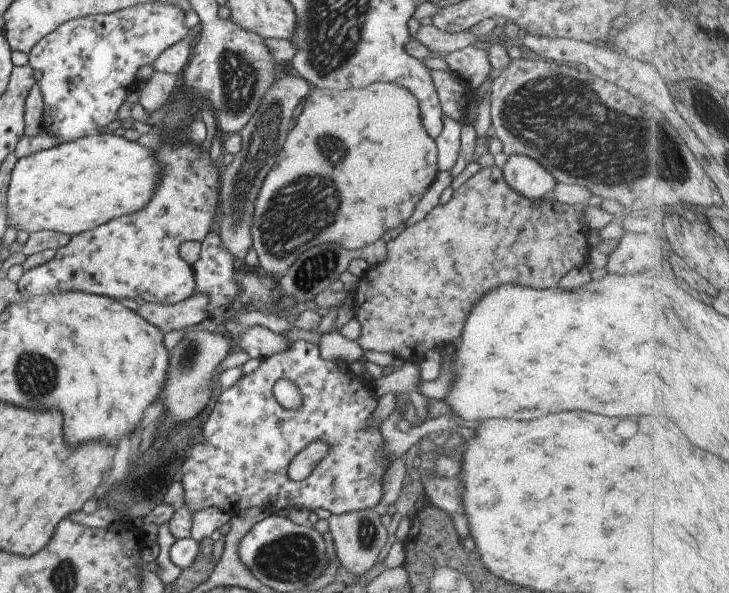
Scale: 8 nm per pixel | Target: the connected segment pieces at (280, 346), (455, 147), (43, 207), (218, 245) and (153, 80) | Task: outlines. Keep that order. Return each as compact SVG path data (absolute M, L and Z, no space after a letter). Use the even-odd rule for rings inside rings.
M260 326L249 327L248 330L238 338L240 350L247 352L250 358L257 358L260 360L264 360L279 353L284 353L292 345L292 342L287 340L283 333L275 333L266 327Z
M442 112L442 131L434 139L437 149L438 172L451 169L457 154L459 154L459 134L461 134L461 125L449 115Z
M112 133L82 136L16 160L4 192L5 218L15 232L55 231L71 236L145 206L159 175L160 167L152 157L151 149L141 148L133 141Z
M208 231L208 233L200 241L200 255L197 261L191 265L194 274L194 292L207 293L209 302L206 306L208 314L231 310L236 307L234 296L237 294L237 286L232 268L232 256L230 252L222 245L222 240L218 232Z
M152 71L147 80L138 78L131 92L137 94L137 102L145 112L150 113L168 103L173 92L177 92L180 82L181 78L177 74Z

